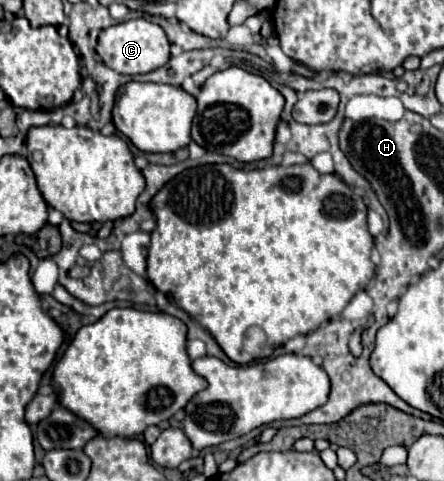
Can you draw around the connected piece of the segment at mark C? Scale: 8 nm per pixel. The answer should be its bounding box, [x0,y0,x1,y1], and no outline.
[96,19,170,75]

